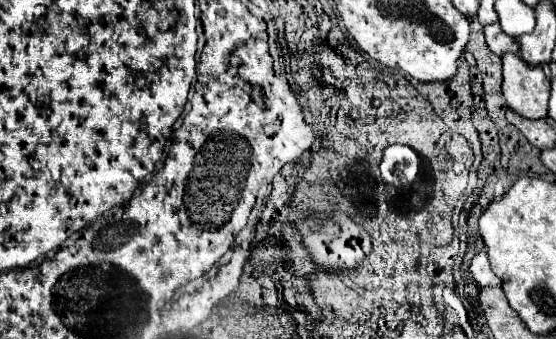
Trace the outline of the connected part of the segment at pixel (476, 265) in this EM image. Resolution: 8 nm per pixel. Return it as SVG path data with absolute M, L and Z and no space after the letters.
M477 252L475 258L471 260L471 266L469 266L475 282L483 288L483 286L501 286L501 280L493 274L491 270L491 264L489 264L489 258L487 258L487 252Z

